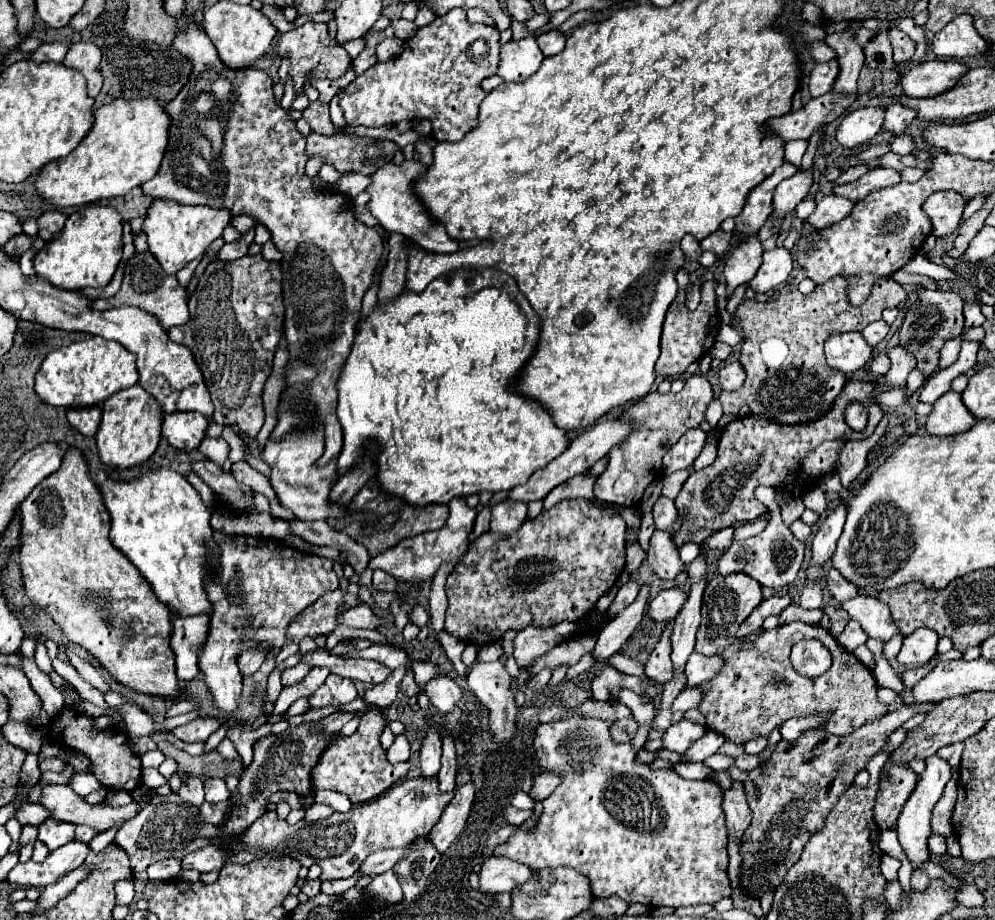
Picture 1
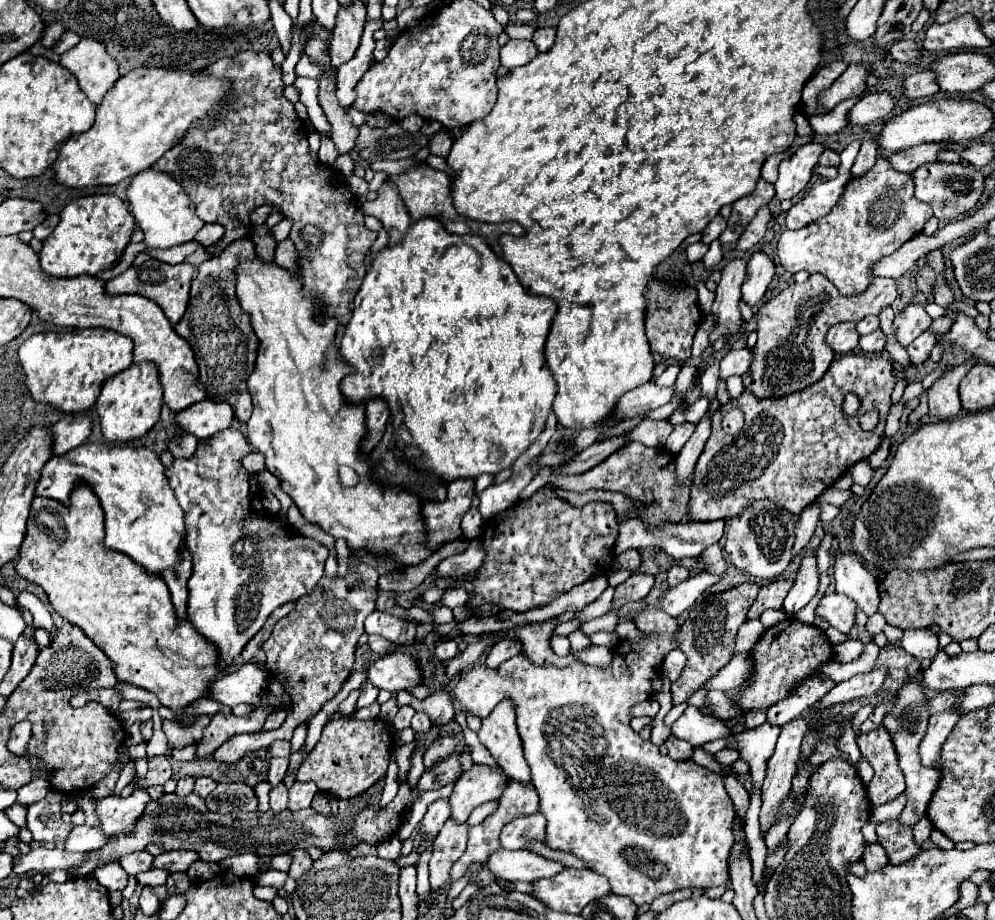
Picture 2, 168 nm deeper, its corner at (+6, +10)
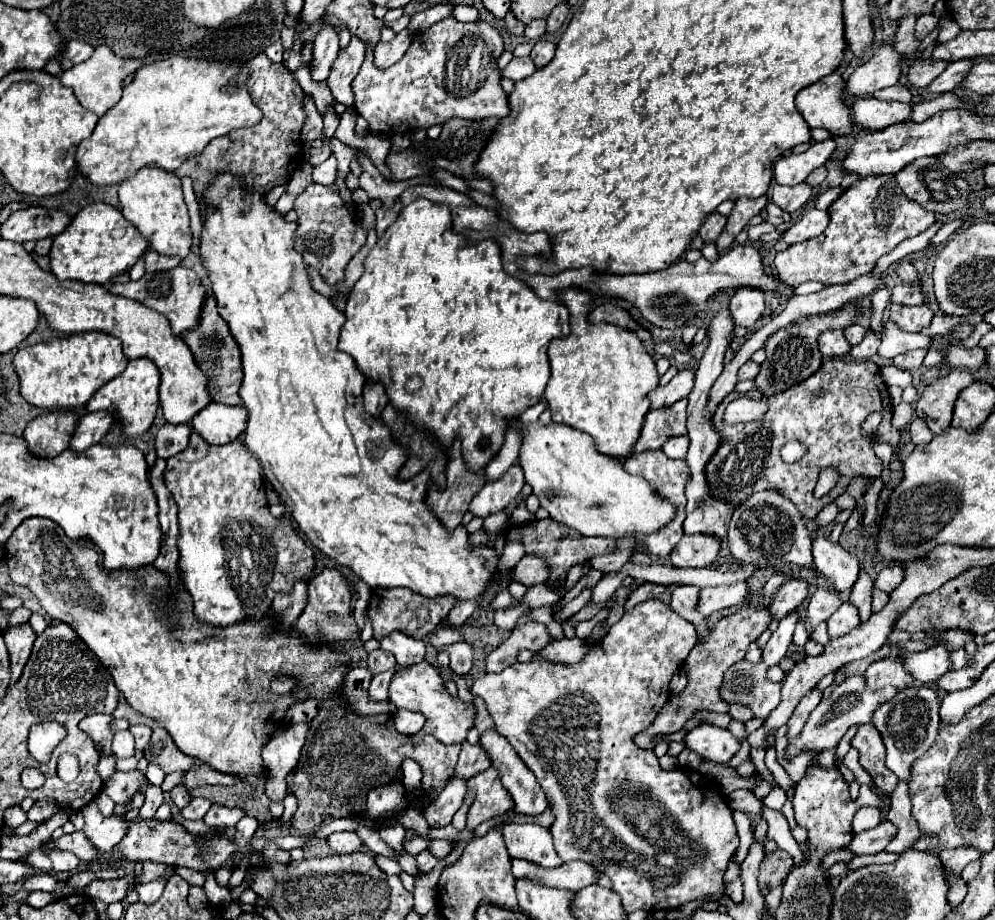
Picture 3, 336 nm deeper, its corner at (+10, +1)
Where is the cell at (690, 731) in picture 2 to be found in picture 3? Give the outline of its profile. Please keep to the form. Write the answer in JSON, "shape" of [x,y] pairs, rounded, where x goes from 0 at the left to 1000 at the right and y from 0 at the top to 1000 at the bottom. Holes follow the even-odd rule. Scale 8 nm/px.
{"shape":[[[705,788],[690,797],[688,810],[707,825],[731,829],[743,816],[745,805],[737,801],[731,792],[719,788]]]}

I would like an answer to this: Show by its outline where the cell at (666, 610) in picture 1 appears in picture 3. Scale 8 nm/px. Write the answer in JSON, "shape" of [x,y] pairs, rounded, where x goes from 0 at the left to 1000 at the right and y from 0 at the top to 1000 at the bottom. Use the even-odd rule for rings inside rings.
{"shape":[[[741,632],[737,636],[723,636],[723,638],[709,638],[705,640],[703,651],[703,666],[709,666],[713,671],[719,664],[725,664],[729,660],[745,658],[753,651],[753,636],[751,632]]]}

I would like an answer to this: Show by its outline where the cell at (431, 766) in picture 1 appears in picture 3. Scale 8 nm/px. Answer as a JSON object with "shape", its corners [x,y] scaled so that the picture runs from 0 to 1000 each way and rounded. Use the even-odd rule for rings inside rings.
{"shape":[[[399,771],[397,773],[397,790],[399,790],[401,797],[417,799],[425,792],[425,788],[427,788],[427,779],[423,775],[409,773],[409,771]]]}

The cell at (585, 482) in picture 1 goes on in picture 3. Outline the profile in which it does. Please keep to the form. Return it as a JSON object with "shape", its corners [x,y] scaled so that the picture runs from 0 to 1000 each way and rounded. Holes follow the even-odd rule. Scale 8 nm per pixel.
{"shape":[[[690,434],[680,436],[672,442],[654,445],[648,453],[648,462],[636,492],[664,488],[670,477],[690,473],[688,460],[690,460]]]}

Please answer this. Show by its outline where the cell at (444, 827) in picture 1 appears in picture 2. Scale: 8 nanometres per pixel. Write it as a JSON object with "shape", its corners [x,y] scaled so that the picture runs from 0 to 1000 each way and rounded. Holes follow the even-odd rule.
{"shape":[[[475,830],[471,839],[467,839],[455,854],[453,863],[453,889],[459,896],[469,893],[475,878],[485,872],[499,870],[510,852],[497,835]]]}

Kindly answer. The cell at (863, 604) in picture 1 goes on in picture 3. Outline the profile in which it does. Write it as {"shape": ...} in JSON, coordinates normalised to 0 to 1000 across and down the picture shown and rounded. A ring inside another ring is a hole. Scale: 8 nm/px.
{"shape":[[[819,584],[815,599],[821,621],[839,642],[851,642],[857,638],[863,625],[863,612],[855,601],[851,601],[843,590],[837,590],[833,584]]]}

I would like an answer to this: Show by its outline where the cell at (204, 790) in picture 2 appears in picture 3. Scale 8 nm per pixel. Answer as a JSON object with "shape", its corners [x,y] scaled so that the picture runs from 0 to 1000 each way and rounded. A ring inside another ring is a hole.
{"shape":[[[196,866],[192,868],[192,873],[182,882],[184,890],[204,890],[204,886],[210,882],[212,871],[204,868],[204,866]]]}

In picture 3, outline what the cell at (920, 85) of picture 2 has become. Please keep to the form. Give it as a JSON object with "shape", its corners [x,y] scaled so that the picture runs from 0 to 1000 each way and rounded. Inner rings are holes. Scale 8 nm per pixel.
{"shape":[[[966,64],[962,68],[954,68],[952,75],[938,88],[938,92],[932,95],[932,99],[936,103],[948,103],[948,101],[956,99],[958,95],[962,95],[974,82],[976,73],[978,73],[976,64]]]}

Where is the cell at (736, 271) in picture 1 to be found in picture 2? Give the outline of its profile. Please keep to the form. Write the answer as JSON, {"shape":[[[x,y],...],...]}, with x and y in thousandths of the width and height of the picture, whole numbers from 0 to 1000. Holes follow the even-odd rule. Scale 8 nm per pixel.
{"shape":[[[739,280],[731,285],[731,289],[725,293],[725,307],[719,317],[717,328],[717,341],[721,348],[721,359],[715,363],[715,372],[719,372],[723,365],[741,363],[745,357],[745,341],[741,335],[741,328],[745,326],[745,309],[751,296],[751,283]]]}

